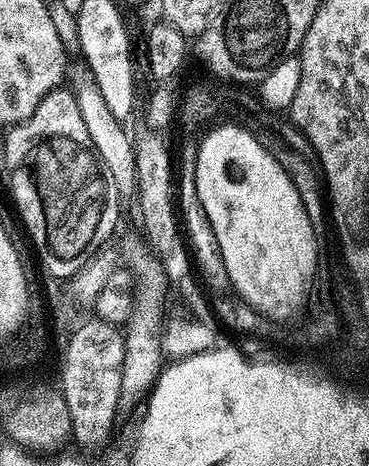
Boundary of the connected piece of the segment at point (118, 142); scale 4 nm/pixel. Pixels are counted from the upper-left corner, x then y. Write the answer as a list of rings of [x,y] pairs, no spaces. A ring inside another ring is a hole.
[[[83,59],[69,61],[64,66],[63,77],[67,87],[73,93],[75,103],[79,105],[79,115],[83,115],[83,124],[87,127],[87,135],[91,135],[91,143],[103,159],[107,171],[111,171],[111,179],[115,179],[115,187],[123,195],[133,195],[137,192],[137,168],[135,167],[135,144],[132,136],[128,137],[121,127],[122,122],[107,108],[103,100],[103,91],[99,91],[99,83],[95,83],[95,75],[91,75],[91,67]]]

